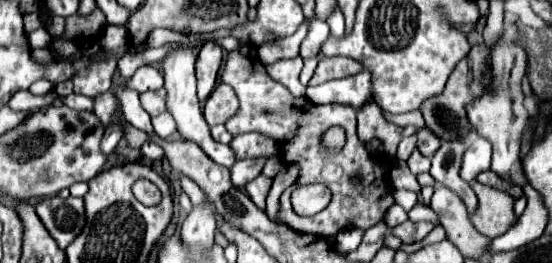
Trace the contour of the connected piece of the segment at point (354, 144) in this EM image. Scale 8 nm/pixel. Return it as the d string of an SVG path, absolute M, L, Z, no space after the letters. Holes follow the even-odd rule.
M232 51L228 55L226 67L220 79L222 83L228 83L234 89L240 101L240 109L236 111L236 115L232 115L232 119L226 121L228 133L238 135L246 131L258 131L258 133L272 137L274 141L280 141L278 149L284 151L282 161L302 165L300 179L294 183L296 187L310 185L310 183L322 183L332 191L332 201L324 211L312 217L300 217L292 211L292 205L290 205L290 193L294 187L288 187L282 193L280 211L278 211L278 221L282 225L294 231L334 237L346 227L370 229L394 205L390 175L386 171L392 163L388 163L386 159L372 163L374 157L364 149L364 143L356 135L356 109L354 107L344 107L338 103L314 105L306 97L296 99L286 87L276 83L266 73L264 65L258 59L242 55L238 51ZM330 127L342 127L346 131L346 143L338 153L330 153L322 147L322 135Z

